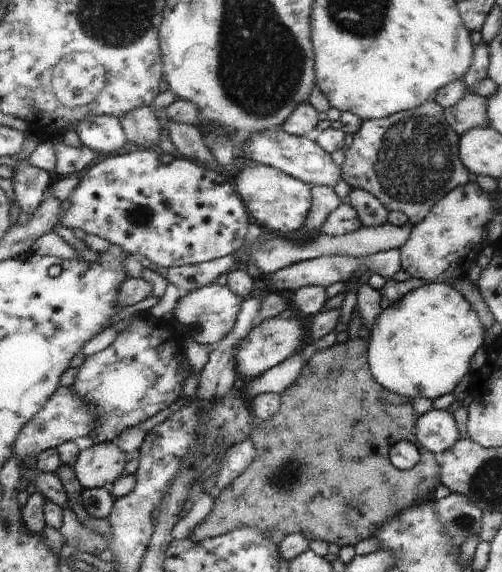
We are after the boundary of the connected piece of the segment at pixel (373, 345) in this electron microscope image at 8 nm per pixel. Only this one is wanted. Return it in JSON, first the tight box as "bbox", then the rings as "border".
{"bbox":[368,283,484,400],"border":[[[424,283],[408,291],[400,300],[386,307],[371,329],[368,344],[368,360],[372,376],[388,390],[406,398],[430,398],[430,400],[450,394],[455,385],[470,373],[470,358],[483,347],[484,326],[468,304],[468,301],[448,283]]]}

